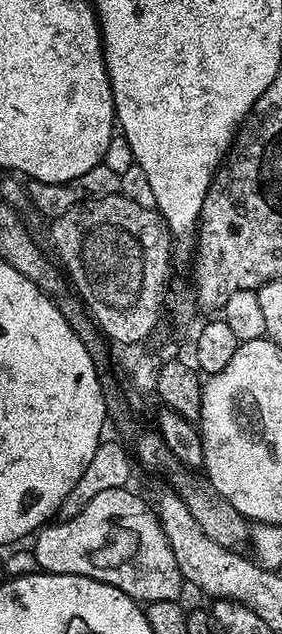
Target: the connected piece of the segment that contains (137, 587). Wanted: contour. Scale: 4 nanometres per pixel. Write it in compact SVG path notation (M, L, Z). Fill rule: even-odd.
M127 487L97 493L81 513L66 521L44 526L34 536L33 552L38 566L53 575L80 575L121 589L146 605L162 599L179 599L184 572L159 523L158 514Z

